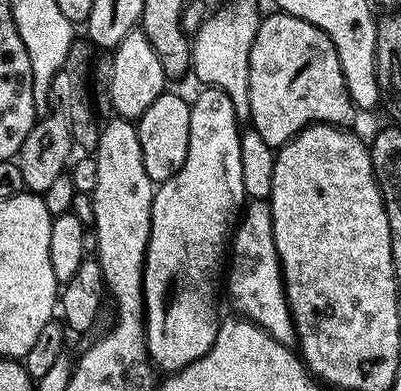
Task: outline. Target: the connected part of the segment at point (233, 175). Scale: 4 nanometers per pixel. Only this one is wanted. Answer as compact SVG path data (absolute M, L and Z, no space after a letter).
M212 87L198 88L197 98L192 98L189 110L191 111L191 135L187 135L187 159L183 159L183 167L171 175L171 179L160 182L156 186L151 207L151 231L149 232L149 246L145 252L145 278L141 284L141 290L145 292L145 347L147 357L161 369L166 369L166 374L172 375L189 366L192 361L197 361L215 343L217 338L217 280L223 277L223 262L227 257L227 250L231 245L231 234L234 232L234 222L240 218L243 206L246 204L245 197L245 161L241 158L241 129L231 99L227 91Z

